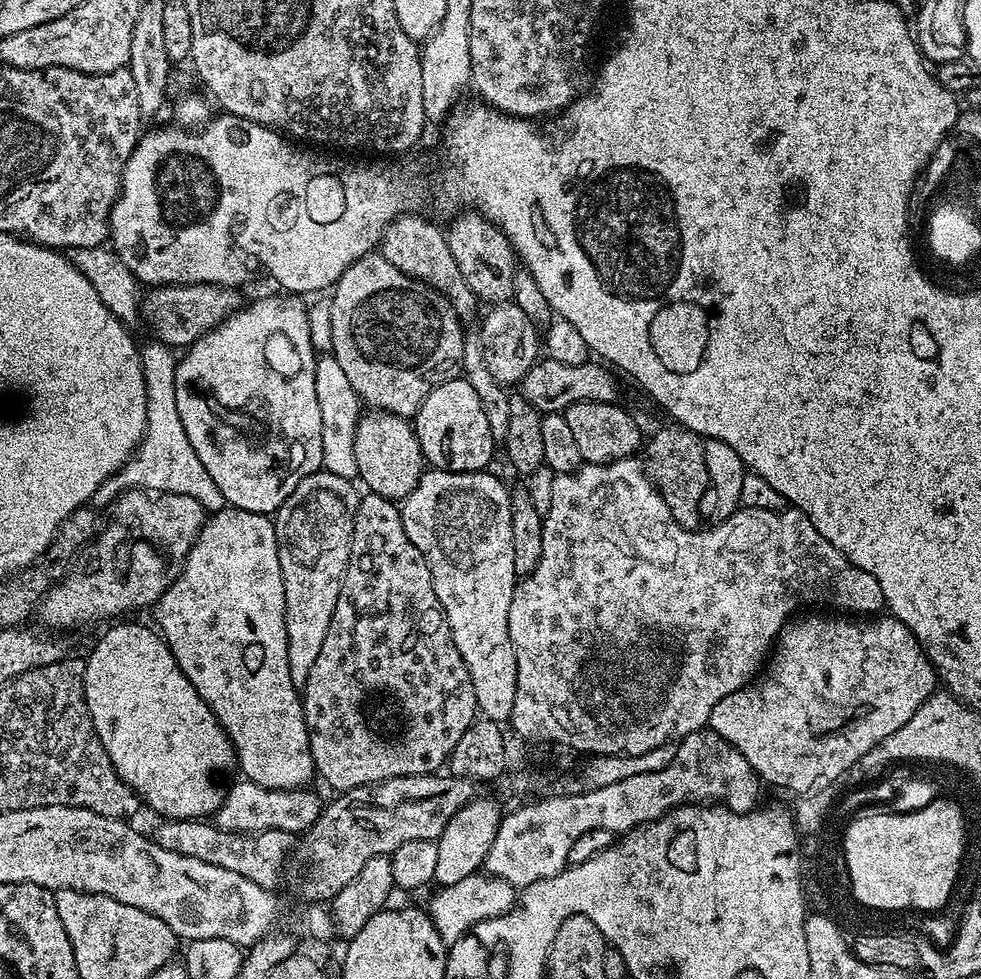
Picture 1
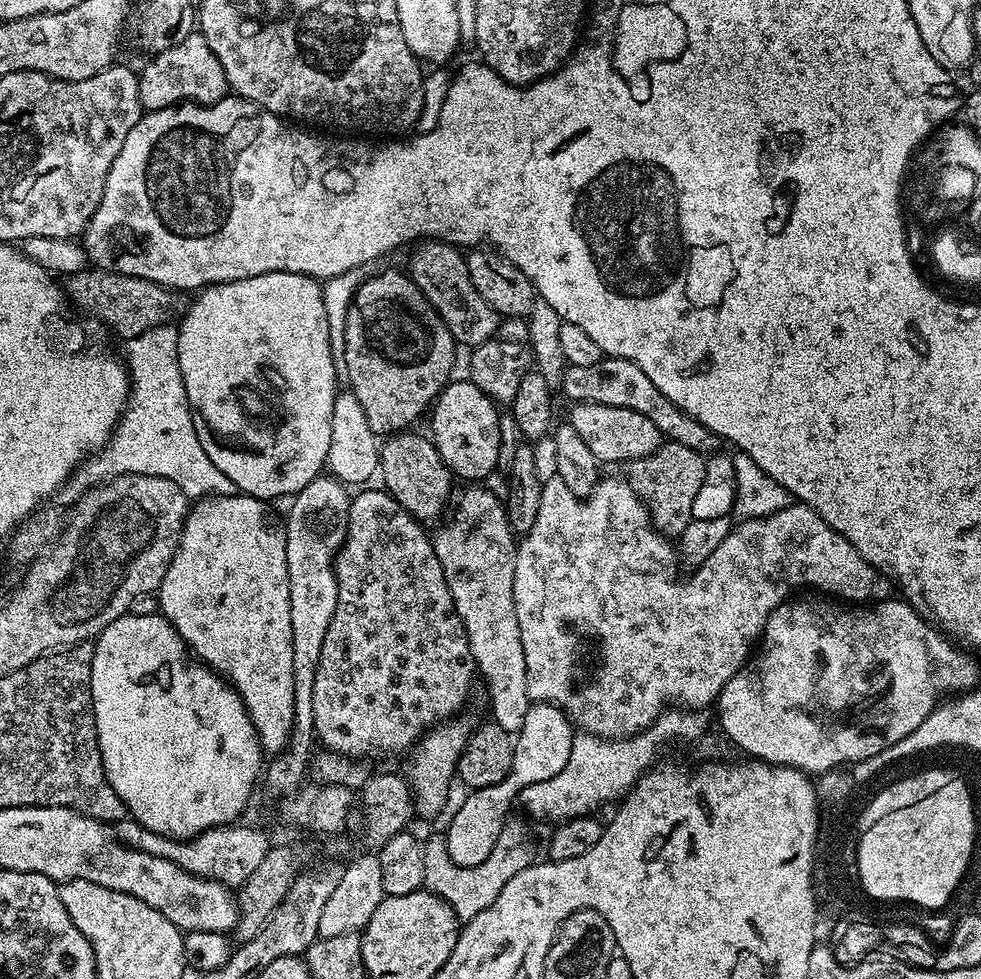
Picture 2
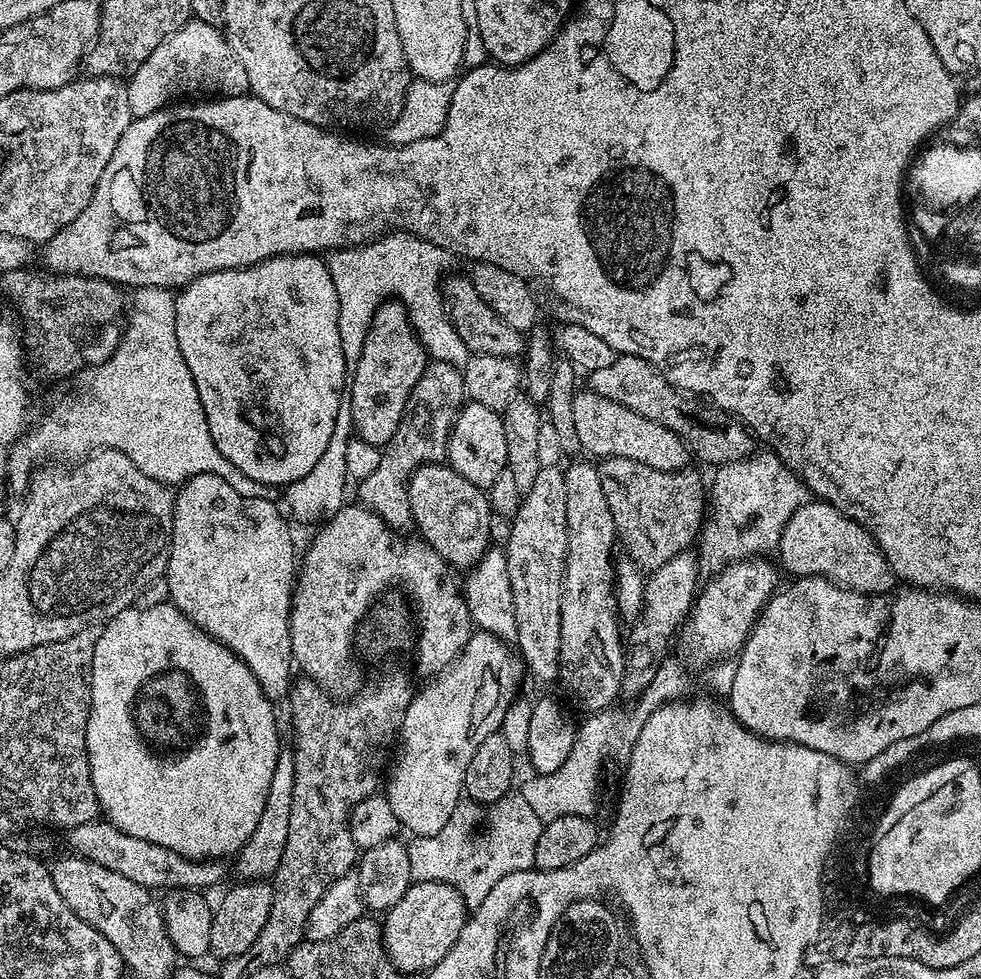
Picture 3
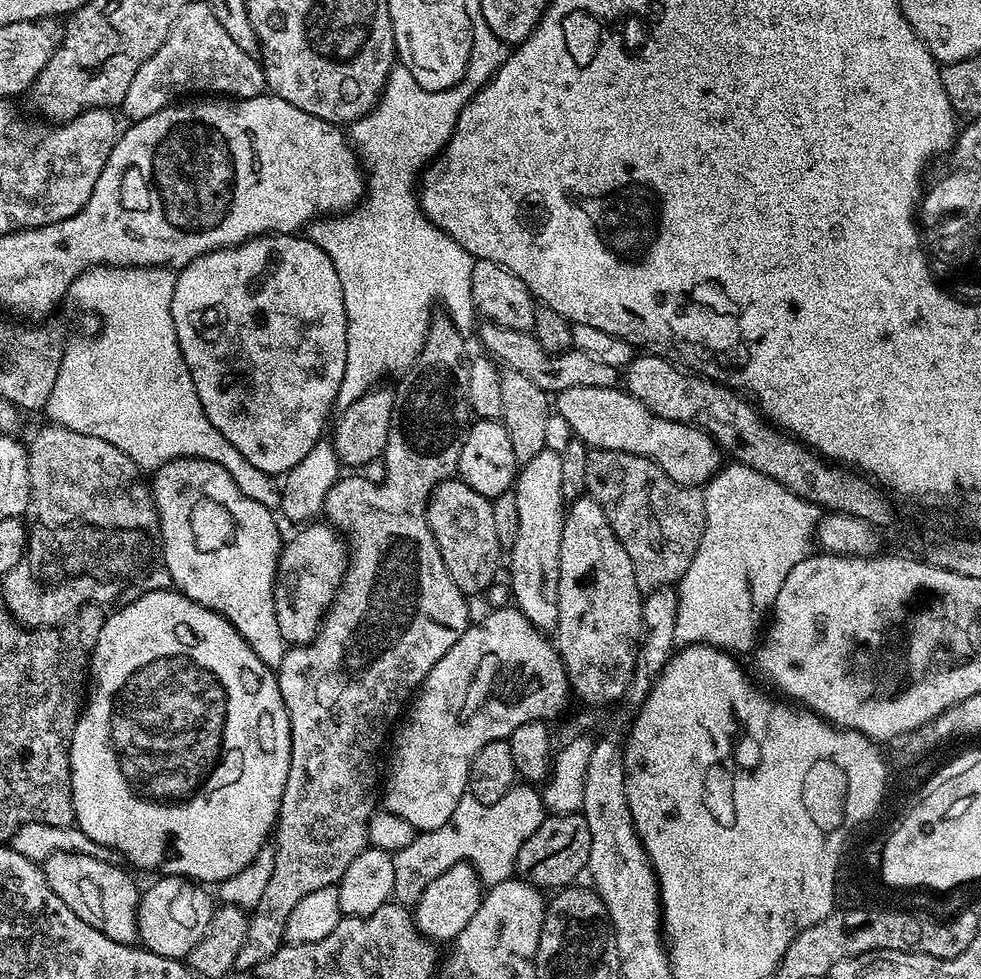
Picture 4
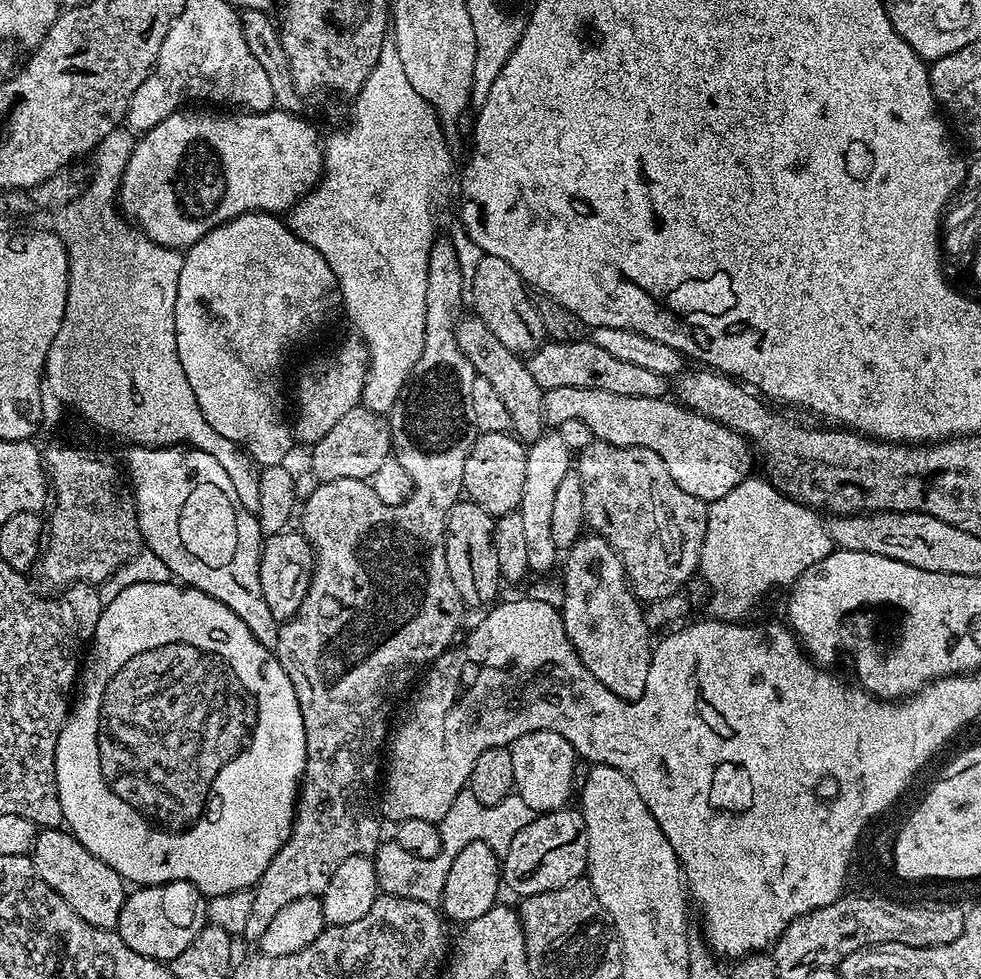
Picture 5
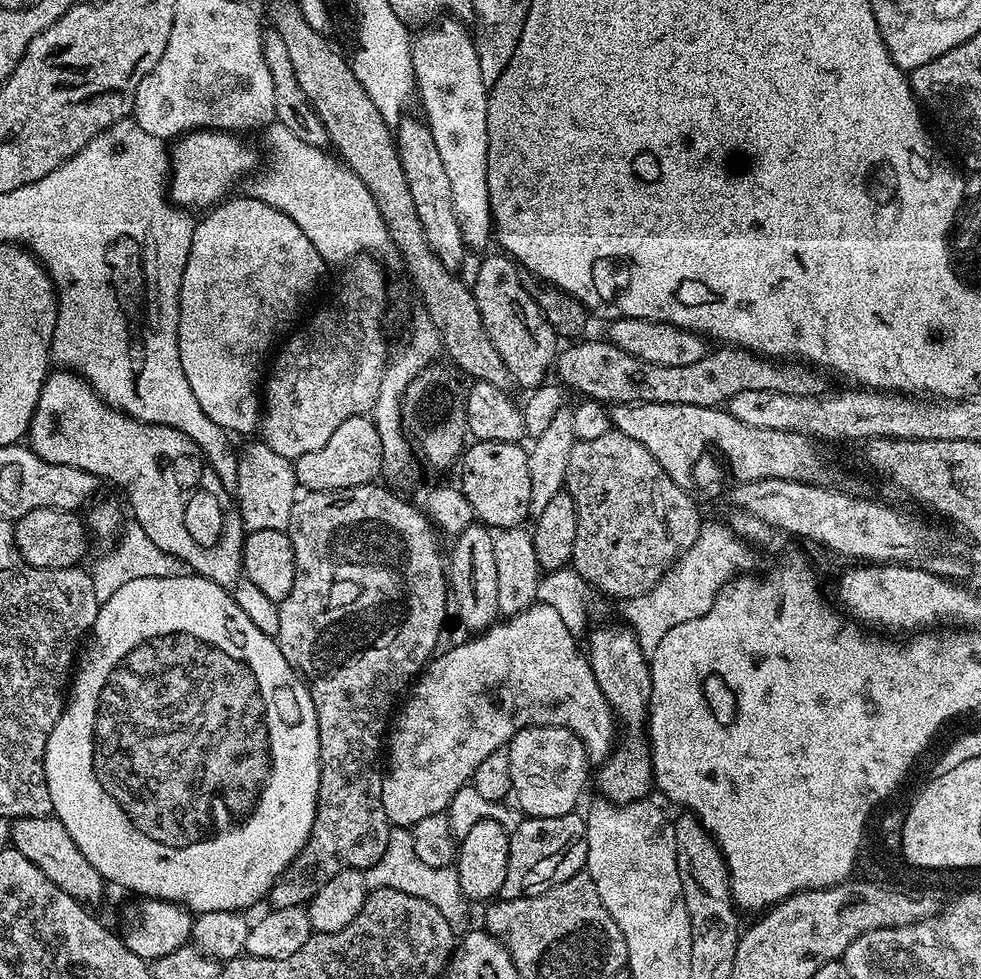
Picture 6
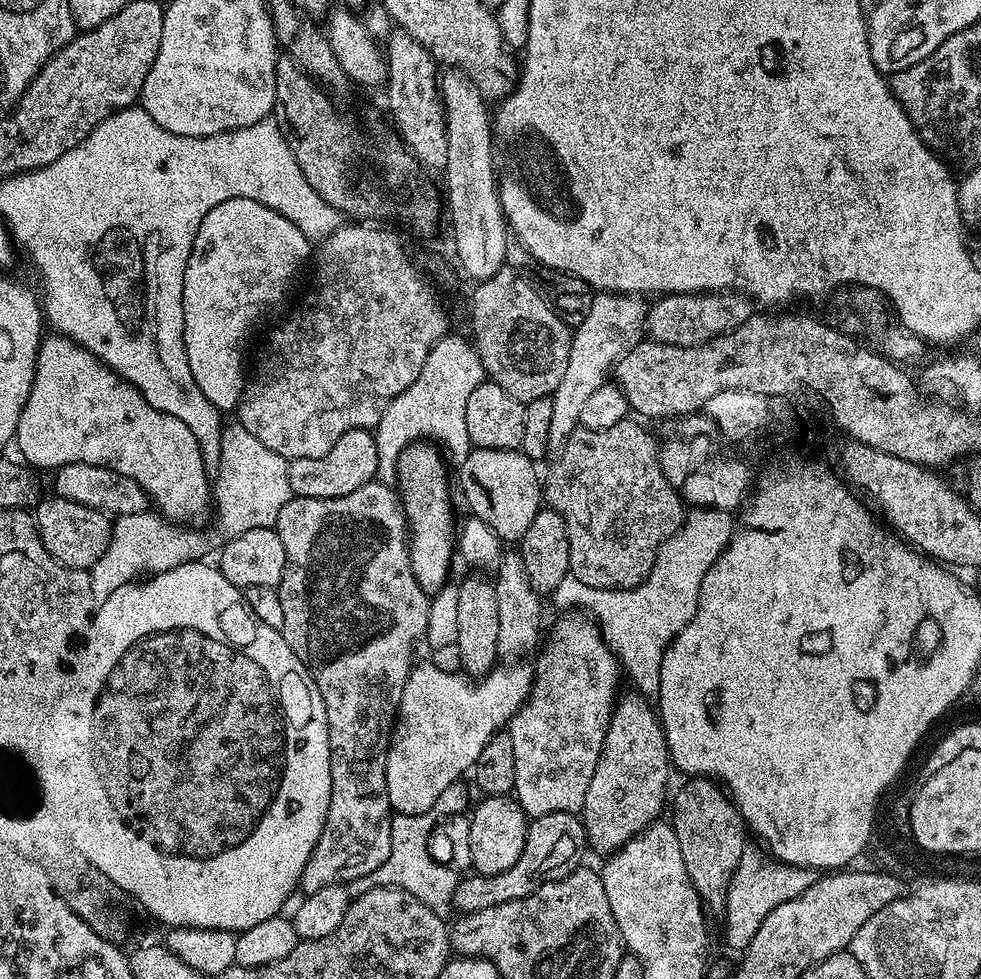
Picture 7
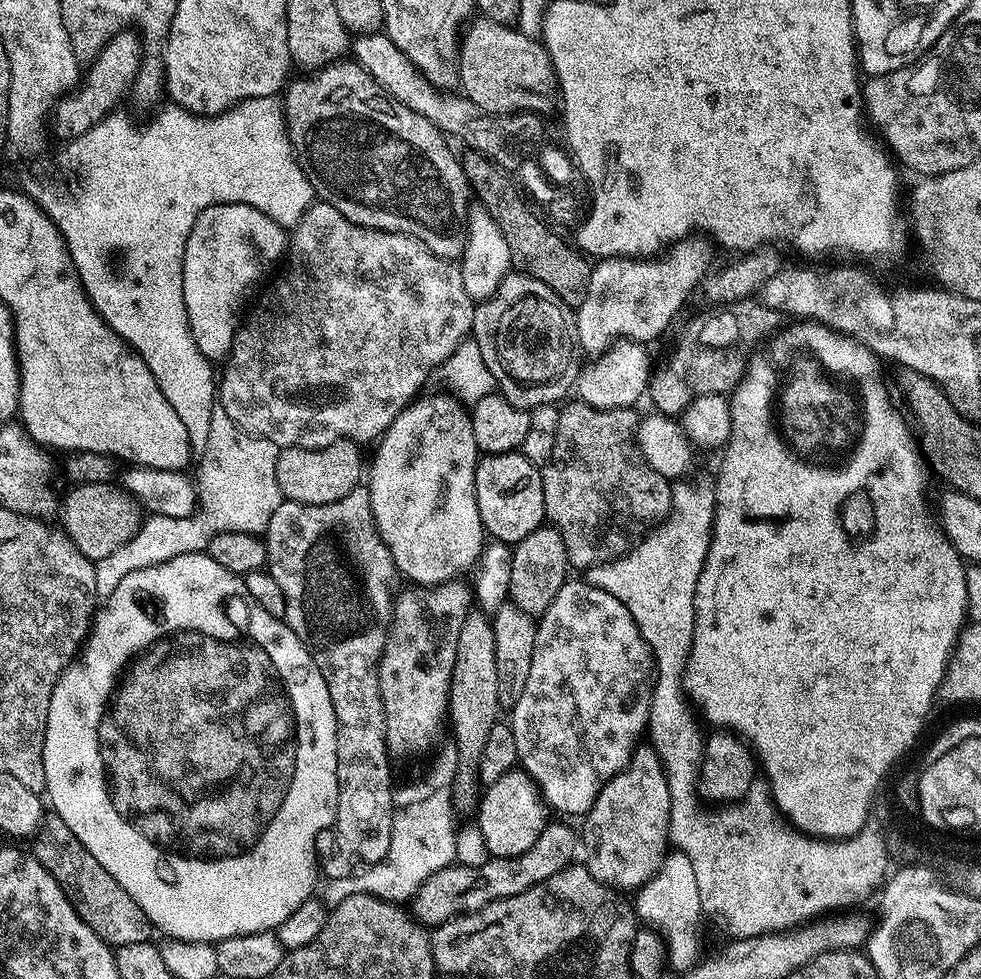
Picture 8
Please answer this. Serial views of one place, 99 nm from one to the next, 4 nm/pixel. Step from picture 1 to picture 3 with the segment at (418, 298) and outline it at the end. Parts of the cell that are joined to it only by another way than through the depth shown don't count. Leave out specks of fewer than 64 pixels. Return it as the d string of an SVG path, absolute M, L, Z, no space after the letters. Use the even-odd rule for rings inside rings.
M393 298L374 314L362 354L350 372L350 391L347 393L350 424L355 435L368 444L383 446L394 438L398 422L402 422L408 395L414 390L418 378L422 378L430 357L424 350L408 311L399 300Z

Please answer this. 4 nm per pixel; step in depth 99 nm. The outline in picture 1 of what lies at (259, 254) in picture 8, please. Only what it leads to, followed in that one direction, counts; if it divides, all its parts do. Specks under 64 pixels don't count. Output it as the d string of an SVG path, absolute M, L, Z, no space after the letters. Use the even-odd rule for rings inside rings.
M279 295L264 296L261 300L254 301L252 306L245 305L225 319L219 327L212 328L205 336L199 336L194 343L188 345L176 366L178 418L182 418L182 426L186 426L186 438L190 438L190 446L194 446L194 454L198 454L198 458L202 458L202 466L206 466L206 474L210 474L210 478L214 478L214 486L222 490L225 505L265 514L275 514L284 505L286 498L294 494L298 482L302 482L302 478L310 474L321 471L323 462L321 407L318 406L318 395L315 389L318 353L310 338L309 305L303 304L300 301L303 299L299 295Z

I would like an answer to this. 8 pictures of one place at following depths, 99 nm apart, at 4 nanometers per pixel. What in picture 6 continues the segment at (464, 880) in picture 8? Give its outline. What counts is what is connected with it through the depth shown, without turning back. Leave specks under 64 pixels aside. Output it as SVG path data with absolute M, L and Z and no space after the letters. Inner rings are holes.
M568 812L558 818L530 816L521 819L514 829L514 843L508 850L506 882L502 882L501 900L513 900L523 896L537 896L550 890L566 878L585 871L588 862L588 843L585 817Z

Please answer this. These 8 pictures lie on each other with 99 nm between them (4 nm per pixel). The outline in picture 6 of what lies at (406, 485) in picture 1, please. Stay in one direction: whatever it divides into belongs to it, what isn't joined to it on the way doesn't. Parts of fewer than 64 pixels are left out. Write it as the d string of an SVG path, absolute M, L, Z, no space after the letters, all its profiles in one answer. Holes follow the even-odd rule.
M473 522L469 525L468 528L462 530L460 535L455 537L454 542L456 545L452 548L452 560L450 556L450 567L447 569L446 575L450 581L450 596L451 599L454 601L454 612L460 615L460 620L462 623L465 624L466 627L469 628L469 633L472 634L479 634L482 632L488 631L489 628L492 627L493 624L497 623L501 619L500 611L498 610L498 562L494 558L494 542L492 541L493 533L489 531L485 525L479 522Z

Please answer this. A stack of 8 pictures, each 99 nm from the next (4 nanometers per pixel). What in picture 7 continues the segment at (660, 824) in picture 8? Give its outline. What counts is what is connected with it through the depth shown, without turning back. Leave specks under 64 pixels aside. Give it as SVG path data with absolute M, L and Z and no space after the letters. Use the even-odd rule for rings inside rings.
M621 695L616 701L606 742L598 766L594 766L594 778L590 778L582 809L587 847L603 854L616 852L649 824L659 821L660 811L663 808L665 811L670 796L670 757L664 728L660 725L657 709L653 705L651 708L648 705L651 703L643 695L635 695Z

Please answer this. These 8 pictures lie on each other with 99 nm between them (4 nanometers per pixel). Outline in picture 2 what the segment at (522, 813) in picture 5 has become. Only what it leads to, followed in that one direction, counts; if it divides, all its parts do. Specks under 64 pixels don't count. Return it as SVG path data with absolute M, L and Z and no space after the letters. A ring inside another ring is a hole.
M509 818L505 822L504 829L498 835L496 845L490 851L489 857L480 865L473 868L463 868L456 865L447 853L447 846L443 839L423 841L424 846L424 888L433 892L436 896L441 896L454 910L456 919L467 922L474 919L482 910L502 894L502 886L518 874L518 870L528 867L533 863L534 856L528 849L528 832L524 829L524 824L515 818Z

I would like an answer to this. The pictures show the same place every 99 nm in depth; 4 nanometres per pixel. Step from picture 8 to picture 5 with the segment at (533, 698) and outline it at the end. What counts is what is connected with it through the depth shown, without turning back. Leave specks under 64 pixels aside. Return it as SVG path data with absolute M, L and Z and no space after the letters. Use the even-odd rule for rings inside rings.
M553 732L522 734L522 738L518 738L510 747L514 758L515 795L520 796L522 802L526 802L526 806L532 808L533 813L557 812L571 801L568 800L571 796L573 799L574 785L578 780L578 772L576 776L578 757L574 746L570 746L570 742L562 738L562 734Z

